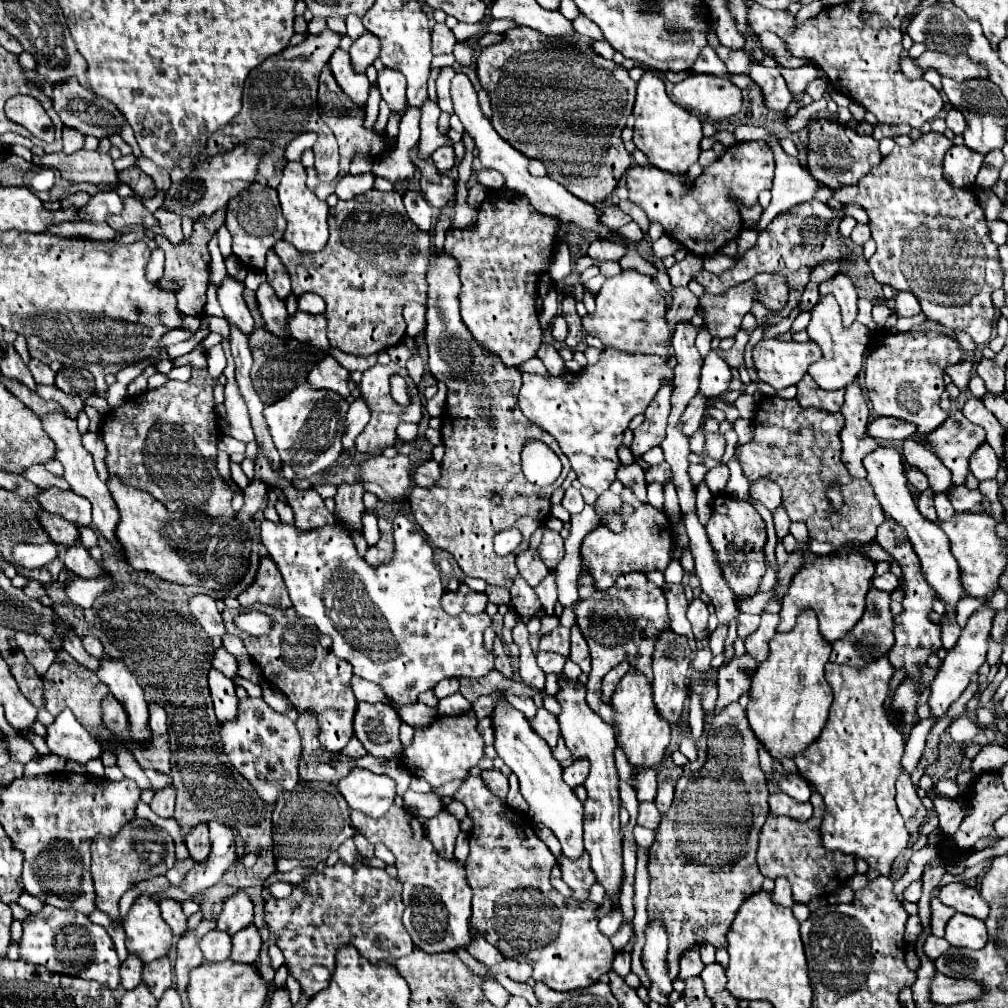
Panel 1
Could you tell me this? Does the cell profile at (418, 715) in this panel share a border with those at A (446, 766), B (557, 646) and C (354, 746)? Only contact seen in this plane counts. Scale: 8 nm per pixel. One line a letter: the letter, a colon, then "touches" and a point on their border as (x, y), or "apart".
A: touches (428, 724)
B: apart
C: apart

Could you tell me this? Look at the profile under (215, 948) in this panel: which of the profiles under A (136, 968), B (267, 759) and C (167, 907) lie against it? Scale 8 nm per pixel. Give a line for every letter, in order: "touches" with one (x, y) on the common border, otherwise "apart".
A: apart
B: apart
C: apart

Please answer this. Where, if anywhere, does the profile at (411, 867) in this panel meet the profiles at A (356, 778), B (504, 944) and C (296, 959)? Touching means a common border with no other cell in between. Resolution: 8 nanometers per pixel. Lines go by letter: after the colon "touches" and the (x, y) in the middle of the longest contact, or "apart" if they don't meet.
A: touches (371, 815)
B: touches (471, 897)
C: touches (403, 911)

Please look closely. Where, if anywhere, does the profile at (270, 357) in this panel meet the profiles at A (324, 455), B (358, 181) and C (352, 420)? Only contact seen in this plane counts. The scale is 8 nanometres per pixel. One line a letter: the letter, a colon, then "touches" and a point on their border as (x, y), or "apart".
A: touches (286, 394)
B: apart
C: apart

